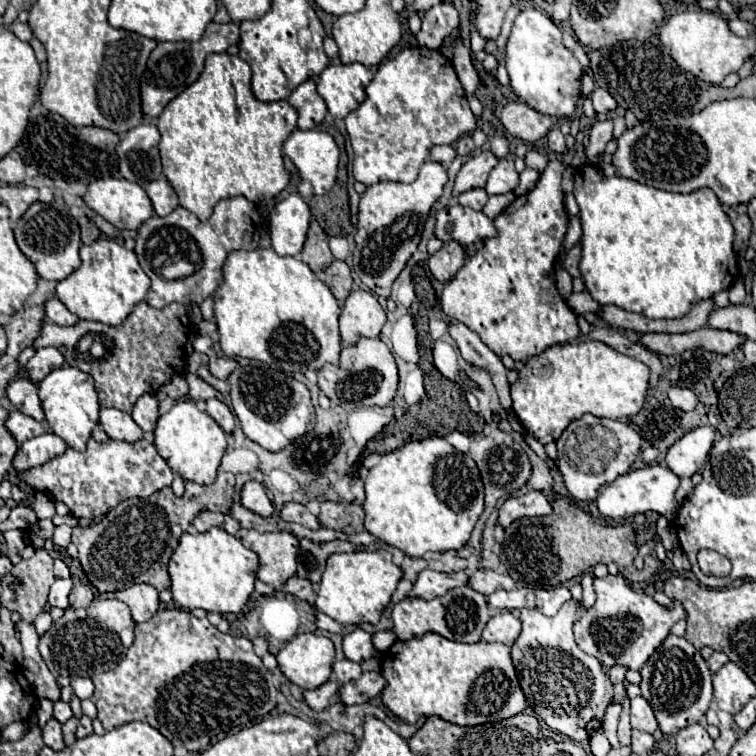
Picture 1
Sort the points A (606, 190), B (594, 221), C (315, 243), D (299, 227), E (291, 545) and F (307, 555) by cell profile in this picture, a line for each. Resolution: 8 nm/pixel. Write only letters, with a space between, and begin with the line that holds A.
A B
C
D
E
F

